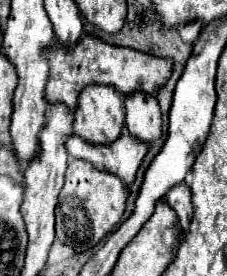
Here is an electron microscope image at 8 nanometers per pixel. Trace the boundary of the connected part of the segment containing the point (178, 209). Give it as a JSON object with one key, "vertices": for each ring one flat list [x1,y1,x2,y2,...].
{"vertices":[[185,183,173,187,167,197,165,197,167,205,177,213,177,219,179,219,179,227,183,233,187,233,189,229,189,221,193,217,193,205,191,205,191,191]]}

